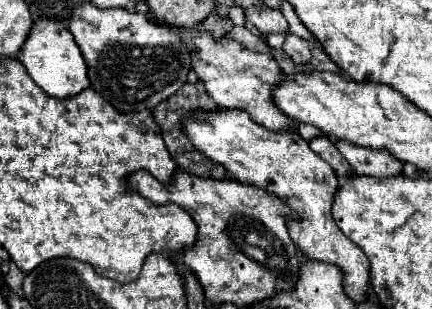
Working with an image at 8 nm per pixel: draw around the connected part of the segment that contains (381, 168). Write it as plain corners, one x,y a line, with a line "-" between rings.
337,141
335,145
341,151
341,155
349,161
349,165
353,167
357,175
389,177
389,175
401,173
403,163
391,157
387,149
365,149
359,145
349,145
347,141

